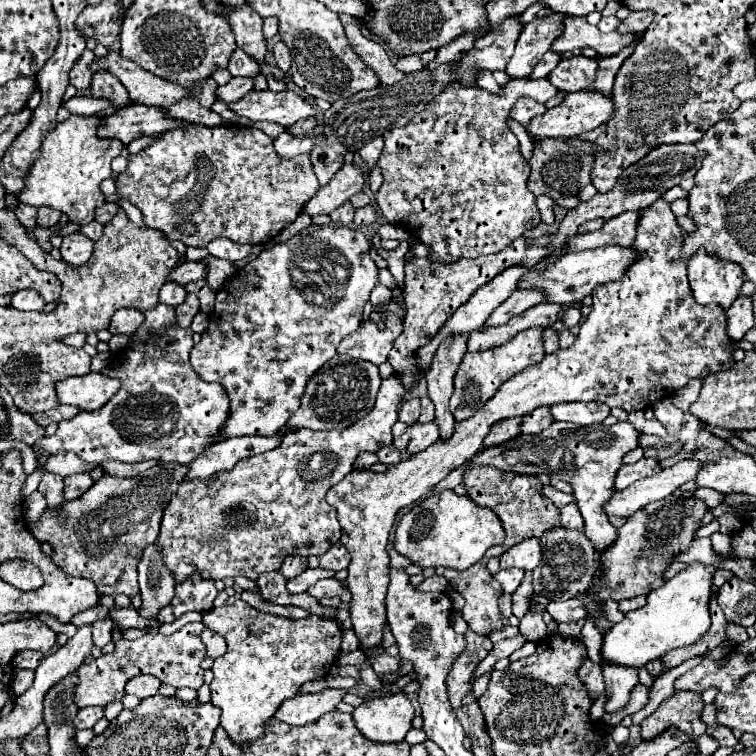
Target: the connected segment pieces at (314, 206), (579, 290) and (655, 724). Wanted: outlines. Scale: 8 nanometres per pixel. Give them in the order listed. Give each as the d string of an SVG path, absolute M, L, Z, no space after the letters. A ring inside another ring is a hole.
M351 162L351 164L343 164L341 170L331 178L331 182L327 186L323 186L307 204L305 204L305 212L309 216L317 216L317 214L329 214L331 210L339 208L341 204L345 204L353 194L361 192L365 186L365 176L363 170Z
M601 246L595 250L583 250L583 252L567 252L561 256L555 264L547 266L543 272L527 272L523 280L519 280L519 288L541 288L547 292L547 298L557 304L575 304L581 302L585 296L589 296L597 286L609 284L613 280L619 280L627 272L635 260L639 260L643 252L635 248L625 246Z
M675 692L665 700L651 716L641 722L643 740L653 740L669 728L677 728L687 736L705 734L705 722L701 720L703 700L695 692Z

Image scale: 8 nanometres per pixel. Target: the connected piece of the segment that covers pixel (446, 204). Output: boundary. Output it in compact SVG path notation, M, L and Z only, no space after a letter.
M519 78L501 86L499 94L491 94L477 84L459 84L459 80L447 84L421 114L409 120L401 128L393 128L385 134L385 146L379 156L383 168L383 186L377 190L375 200L383 216L429 246L429 258L441 264L451 264L459 258L475 258L483 254L495 254L507 248L515 238L525 232L525 224L533 220L537 226L541 216L535 206L535 196L527 188L529 162L519 154L519 142L507 126L511 108L519 98L535 98L547 102L559 90L545 78L531 80Z

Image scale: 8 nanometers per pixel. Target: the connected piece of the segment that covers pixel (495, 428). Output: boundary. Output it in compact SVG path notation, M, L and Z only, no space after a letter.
M507 418L507 420L499 420L497 424L491 426L491 432L487 434L483 448L489 448L491 444L501 444L509 438L515 438L521 432L521 422L523 418Z

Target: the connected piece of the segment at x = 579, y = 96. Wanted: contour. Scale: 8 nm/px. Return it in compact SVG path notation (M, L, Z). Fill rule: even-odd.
M583 90L583 92L571 92L563 98L563 102L551 110L547 110L541 116L535 116L531 120L531 124L527 126L527 132L539 138L571 138L571 136L579 136L583 132L595 130L597 126L601 126L603 122L607 122L615 112L615 104L613 98L609 94L603 92L593 92L593 90Z

